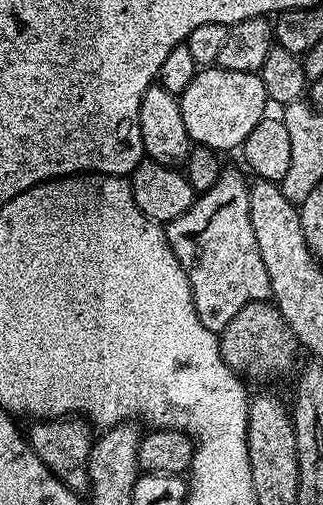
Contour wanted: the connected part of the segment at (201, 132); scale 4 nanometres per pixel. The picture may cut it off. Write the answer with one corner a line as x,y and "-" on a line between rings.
215,66
201,67
178,99
182,122
186,122
186,130
193,145
217,150
239,149
250,130
254,130
254,126
265,119
267,112
264,111
270,108
266,86
262,86
262,78
257,73

